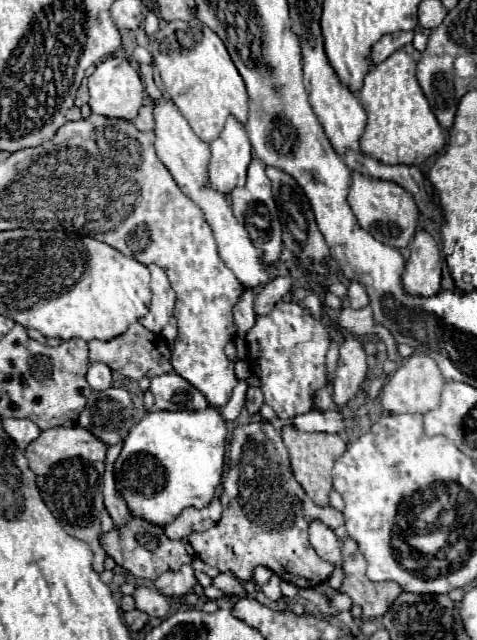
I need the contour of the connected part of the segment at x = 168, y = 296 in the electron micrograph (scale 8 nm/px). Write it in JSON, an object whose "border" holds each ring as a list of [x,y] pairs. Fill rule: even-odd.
{"border":[[[150,264],[148,270],[152,274],[152,282],[150,282],[152,300],[148,314],[142,318],[142,326],[154,334],[160,334],[162,328],[168,324],[174,310],[174,290],[166,278],[166,272],[160,266]]]}

